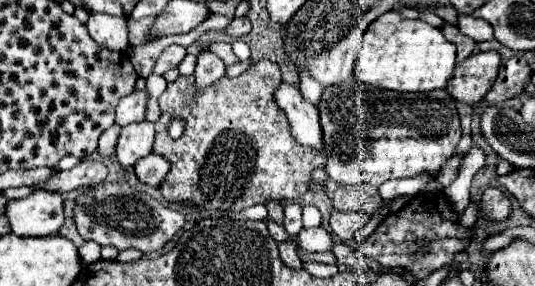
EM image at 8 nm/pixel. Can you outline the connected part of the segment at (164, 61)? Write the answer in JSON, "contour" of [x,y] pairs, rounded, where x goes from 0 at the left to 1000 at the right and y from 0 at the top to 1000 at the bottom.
{"contour":[[[327,154],[312,161],[293,203],[293,217],[286,231],[286,259],[305,259],[305,252],[312,252],[320,238],[331,238],[335,217],[342,210],[342,196],[346,196],[346,168],[342,161],[327,161]]]}

